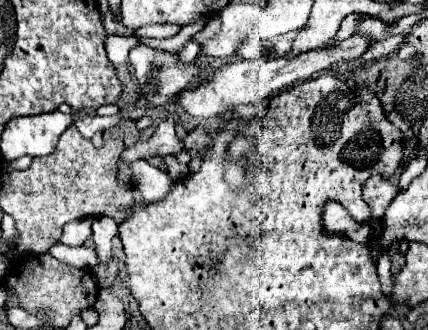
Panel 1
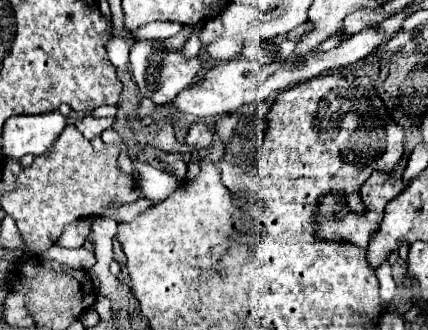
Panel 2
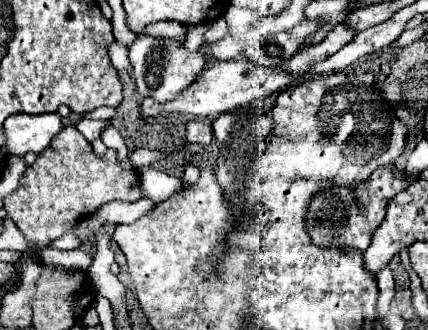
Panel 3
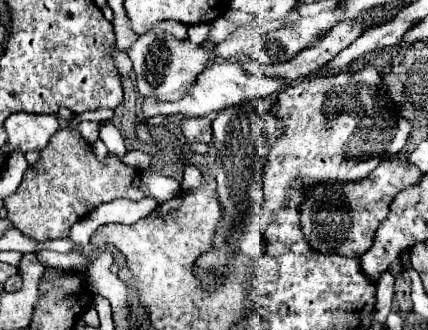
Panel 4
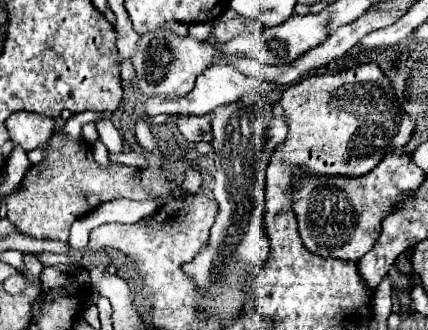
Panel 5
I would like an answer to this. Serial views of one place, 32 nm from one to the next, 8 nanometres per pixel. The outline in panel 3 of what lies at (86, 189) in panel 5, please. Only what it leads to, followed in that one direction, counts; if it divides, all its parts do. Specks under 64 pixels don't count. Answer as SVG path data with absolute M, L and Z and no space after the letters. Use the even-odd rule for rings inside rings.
M66 126L52 140L52 146L46 148L36 162L24 170L18 188L4 196L2 202L8 216L32 246L32 252L48 248L48 244L60 238L70 224L98 212L108 202L134 202L142 198L136 172L122 170L116 156L118 154L112 148L98 156L92 150L92 144L76 130L76 126Z

